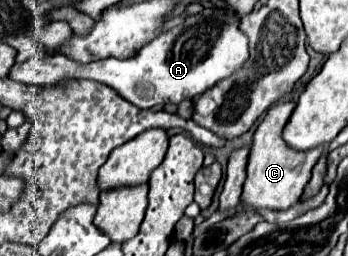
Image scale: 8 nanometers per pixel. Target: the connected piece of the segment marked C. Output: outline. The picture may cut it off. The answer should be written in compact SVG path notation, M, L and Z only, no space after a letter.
M295 103L273 105L267 111L265 119L255 129L251 151L249 151L249 161L247 161L247 179L243 183L243 193L241 193L241 207L243 209L287 211L295 201L301 199L303 187L311 179L311 169L313 169L315 161L319 159L323 147L301 153L301 151L293 151L285 145L281 131L283 131L283 125L287 123L293 107L295 107Z

